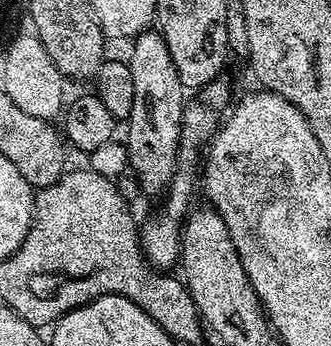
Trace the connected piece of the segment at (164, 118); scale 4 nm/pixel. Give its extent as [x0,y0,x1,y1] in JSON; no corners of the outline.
[124,31,188,194]

